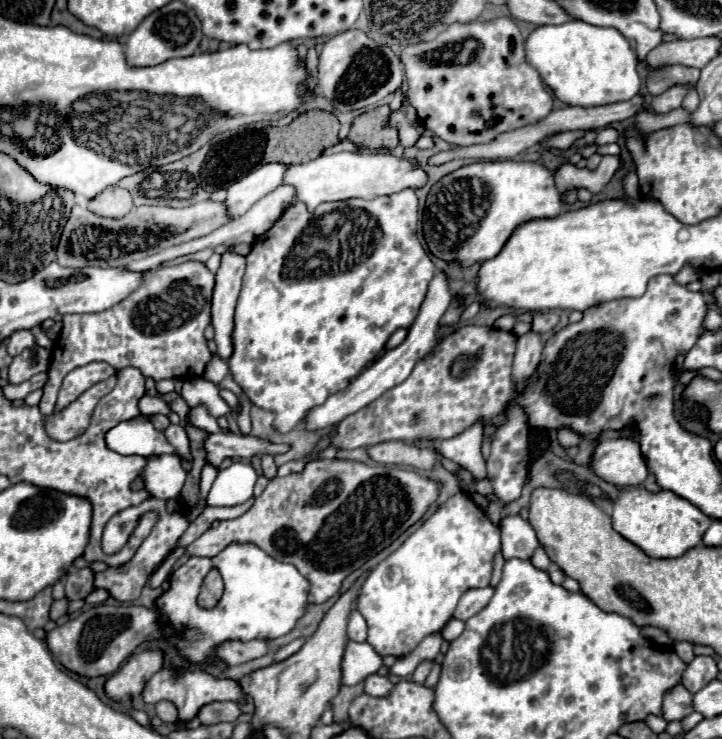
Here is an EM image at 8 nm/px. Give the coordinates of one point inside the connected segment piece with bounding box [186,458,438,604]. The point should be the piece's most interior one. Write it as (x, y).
(339, 513)

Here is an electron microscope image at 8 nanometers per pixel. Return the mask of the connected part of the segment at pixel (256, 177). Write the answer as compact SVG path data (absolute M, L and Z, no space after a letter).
M264 164L254 172L249 172L234 181L234 184L228 188L228 198L226 198L232 218L242 216L262 196L278 188L288 168L290 168L288 164Z

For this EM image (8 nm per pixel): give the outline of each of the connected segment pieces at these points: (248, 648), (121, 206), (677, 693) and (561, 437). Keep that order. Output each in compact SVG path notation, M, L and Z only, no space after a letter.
M250 640L250 642L226 642L218 648L218 656L230 664L230 666L236 666L236 664L244 664L244 662L250 662L250 660L256 660L256 658L262 658L268 654L268 646L270 642L268 640Z
M112 186L112 188L106 188L104 192L100 192L100 196L92 198L88 208L98 216L122 218L134 208L134 204L132 204L132 196L128 190L124 190L120 186Z
M678 684L674 690L670 690L666 696L664 696L664 702L662 702L662 710L664 710L664 720L684 720L690 712L694 712L692 708L692 694L682 686Z
M562 428L562 430L558 432L558 442L560 442L560 446L562 446L564 450L568 450L568 448L580 444L580 436L578 436L576 432L568 430L568 428Z

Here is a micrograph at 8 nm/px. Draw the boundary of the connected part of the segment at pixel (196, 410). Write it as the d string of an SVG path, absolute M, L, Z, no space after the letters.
M198 404L198 406L190 408L190 412L186 414L186 422L204 430L204 432L220 432L220 426L216 424L216 418L208 412L208 408L204 404Z

